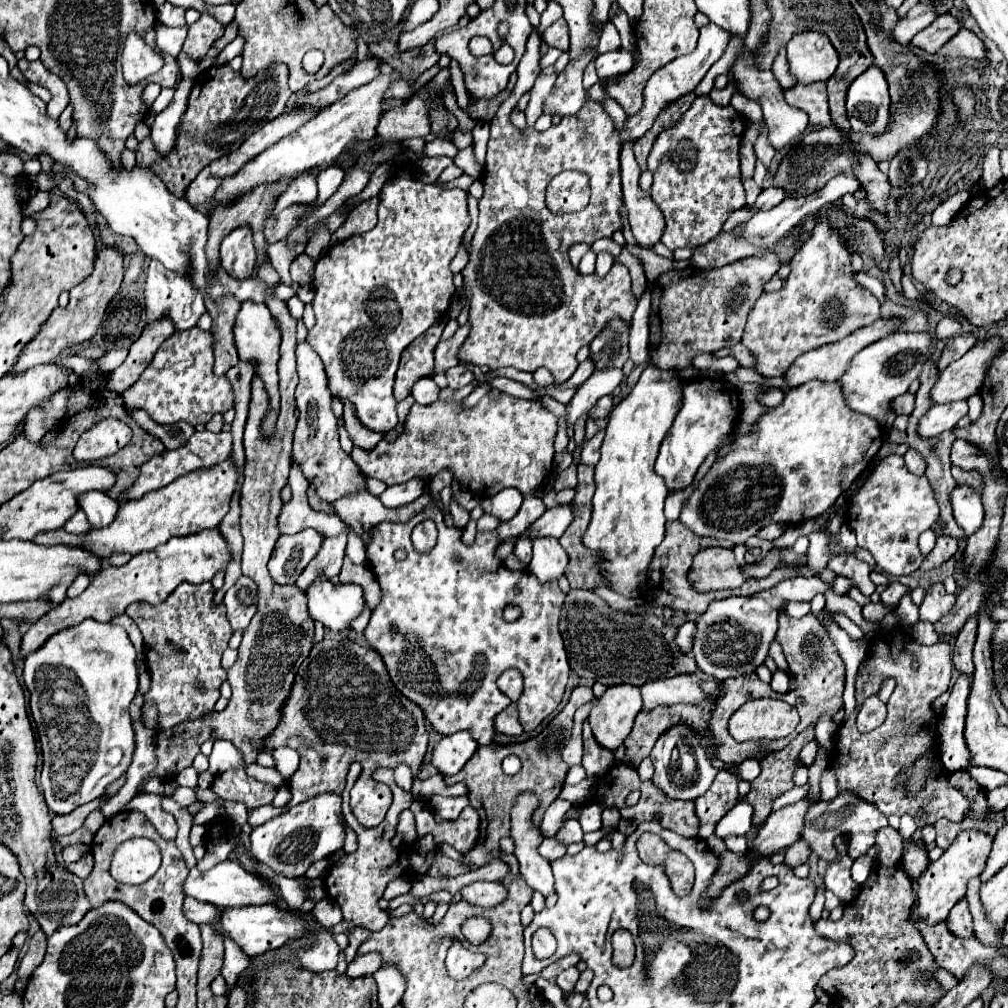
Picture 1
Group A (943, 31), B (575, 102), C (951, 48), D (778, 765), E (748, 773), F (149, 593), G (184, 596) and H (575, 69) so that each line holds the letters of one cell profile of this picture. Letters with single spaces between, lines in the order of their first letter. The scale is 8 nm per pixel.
A
B H
C
D
E
F
G

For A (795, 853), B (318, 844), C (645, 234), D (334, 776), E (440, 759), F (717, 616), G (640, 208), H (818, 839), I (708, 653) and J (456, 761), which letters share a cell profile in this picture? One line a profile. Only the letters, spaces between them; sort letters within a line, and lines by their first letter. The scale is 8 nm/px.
A
B
C G
D
E J
F I
H

